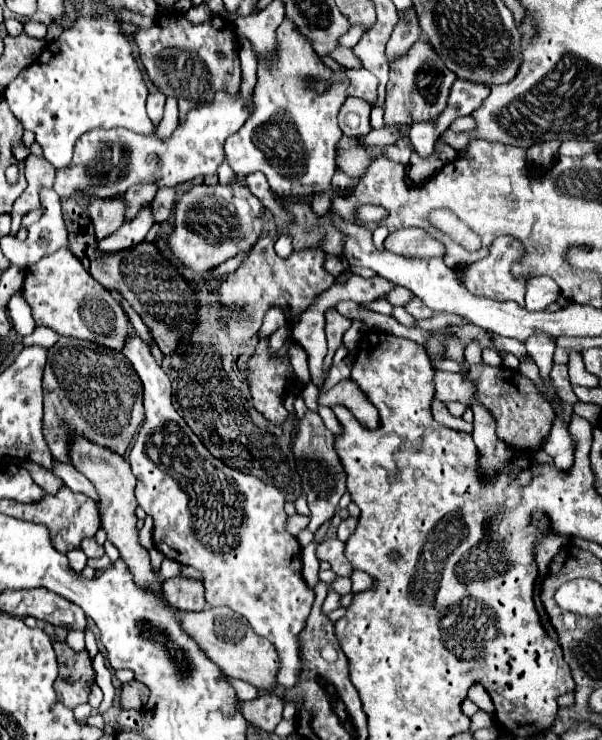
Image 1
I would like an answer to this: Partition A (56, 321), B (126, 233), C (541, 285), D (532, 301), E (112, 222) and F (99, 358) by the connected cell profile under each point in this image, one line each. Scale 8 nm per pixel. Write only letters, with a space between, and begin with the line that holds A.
A
B
C D
E
F

